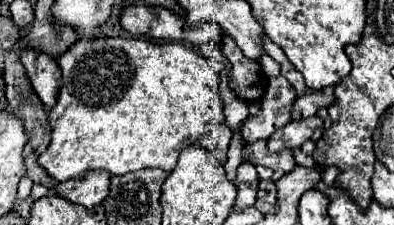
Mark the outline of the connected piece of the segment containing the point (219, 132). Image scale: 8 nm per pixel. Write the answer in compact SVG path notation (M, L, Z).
M223 123L223 125L215 127L211 133L205 135L205 137L201 139L201 145L203 145L205 149L209 149L209 151L213 153L213 157L217 157L217 161L221 161L221 165L225 165L229 141L231 141L231 131L229 131L229 127Z

